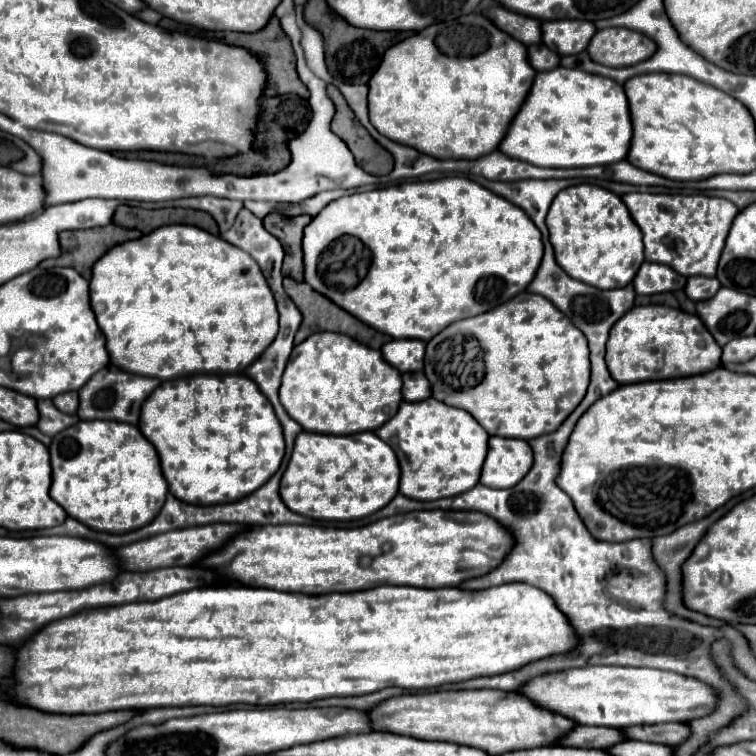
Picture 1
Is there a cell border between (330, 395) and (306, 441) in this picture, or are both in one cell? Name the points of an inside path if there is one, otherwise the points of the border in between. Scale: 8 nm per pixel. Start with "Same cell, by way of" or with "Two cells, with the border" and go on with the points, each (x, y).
Two cells, with the border (302, 430), (335, 436), (350, 436), (351, 434), (374, 431)

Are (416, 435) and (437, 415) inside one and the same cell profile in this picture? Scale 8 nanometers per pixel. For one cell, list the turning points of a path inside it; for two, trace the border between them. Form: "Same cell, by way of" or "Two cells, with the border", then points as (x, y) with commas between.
Same cell, by way of (412, 433)

